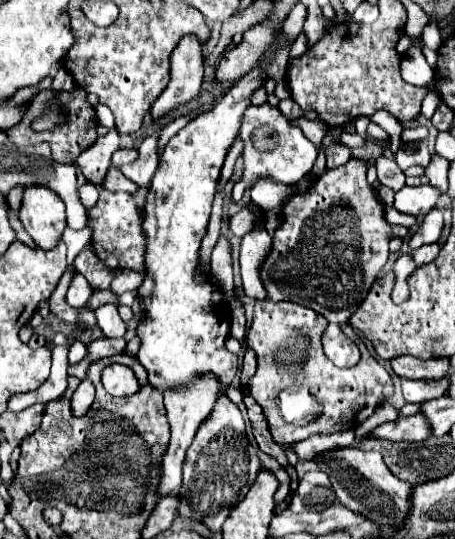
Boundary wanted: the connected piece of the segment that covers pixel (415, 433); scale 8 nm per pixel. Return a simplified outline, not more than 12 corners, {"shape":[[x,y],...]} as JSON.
{"shape":[[421,413],[383,423],[367,437],[425,441],[429,423]]}

